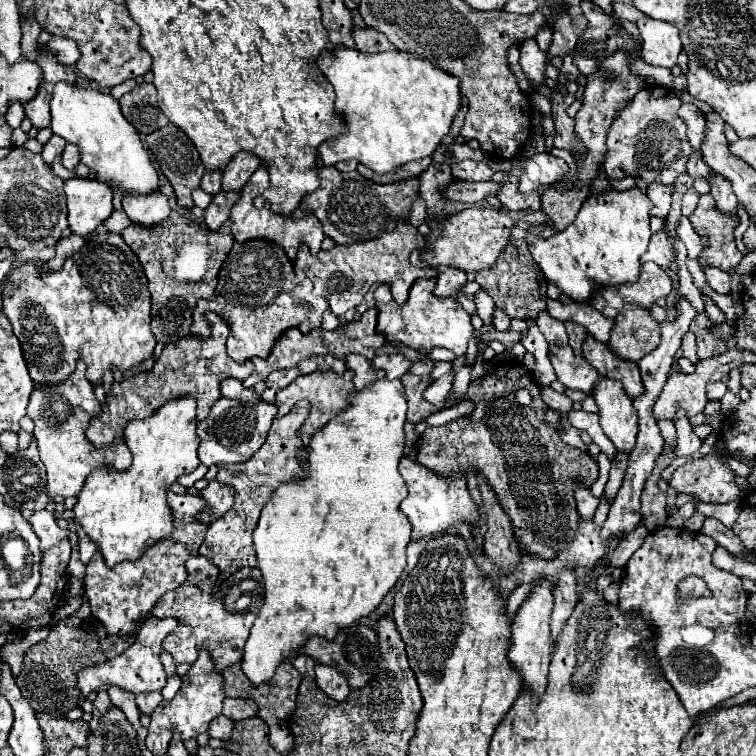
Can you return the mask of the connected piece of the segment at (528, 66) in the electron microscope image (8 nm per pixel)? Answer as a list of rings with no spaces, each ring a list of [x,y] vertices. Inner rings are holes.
[[[535,38],[523,40],[523,44],[521,44],[521,60],[519,62],[521,62],[521,68],[523,68],[525,76],[529,78],[529,82],[543,84],[547,54],[543,50],[539,50]]]

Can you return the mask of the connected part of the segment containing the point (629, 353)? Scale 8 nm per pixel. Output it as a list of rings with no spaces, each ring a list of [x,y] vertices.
[[[627,304],[627,308],[619,312],[609,338],[611,350],[631,362],[639,362],[645,354],[655,350],[659,342],[659,322],[651,316],[651,310],[633,304]]]

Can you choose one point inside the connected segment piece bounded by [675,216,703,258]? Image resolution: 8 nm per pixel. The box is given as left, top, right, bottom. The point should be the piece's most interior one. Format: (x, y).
(687, 235)

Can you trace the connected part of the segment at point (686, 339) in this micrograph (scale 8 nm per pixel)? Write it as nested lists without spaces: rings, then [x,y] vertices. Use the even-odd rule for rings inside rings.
[[[687,332],[687,334],[683,336],[681,350],[683,350],[683,356],[689,358],[693,364],[699,362],[699,358],[697,358],[697,340],[695,340],[695,334],[693,334],[693,332]]]

